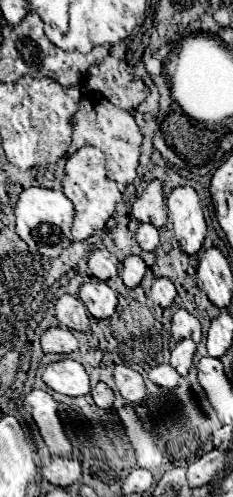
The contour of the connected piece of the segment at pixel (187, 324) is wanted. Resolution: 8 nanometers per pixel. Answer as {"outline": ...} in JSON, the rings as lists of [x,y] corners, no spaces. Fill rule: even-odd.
{"outline":[[[176,309],[174,317],[172,317],[172,337],[176,341],[194,339],[196,343],[200,343],[200,335],[202,335],[200,321],[186,309]]]}

